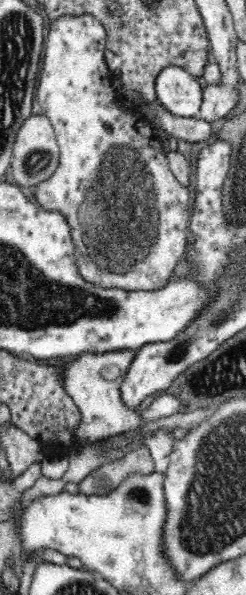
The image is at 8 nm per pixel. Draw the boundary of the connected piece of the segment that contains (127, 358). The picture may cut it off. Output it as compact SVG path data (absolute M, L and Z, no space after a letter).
M119 351L117 353L95 355L83 354L83 356L78 359L62 361L61 366L71 367L71 380L67 381L67 391L70 392L76 405L80 408L83 416L83 428L81 429L82 438L90 439L90 442L87 442L87 444L91 444L95 440L121 435L123 433L139 434L141 429L149 422L147 421L147 416L142 414L141 411L137 411L136 407L129 406L122 395L122 384L134 354L135 352L133 353L133 351L127 351L126 353Z

